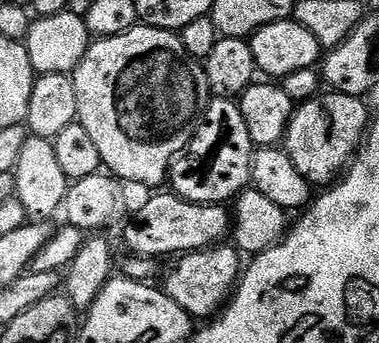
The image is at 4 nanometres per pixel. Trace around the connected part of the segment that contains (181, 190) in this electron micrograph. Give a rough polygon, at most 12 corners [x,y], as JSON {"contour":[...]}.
{"contour":[[231,98],[202,110],[169,168],[172,193],[232,203],[252,183],[247,120]]}

